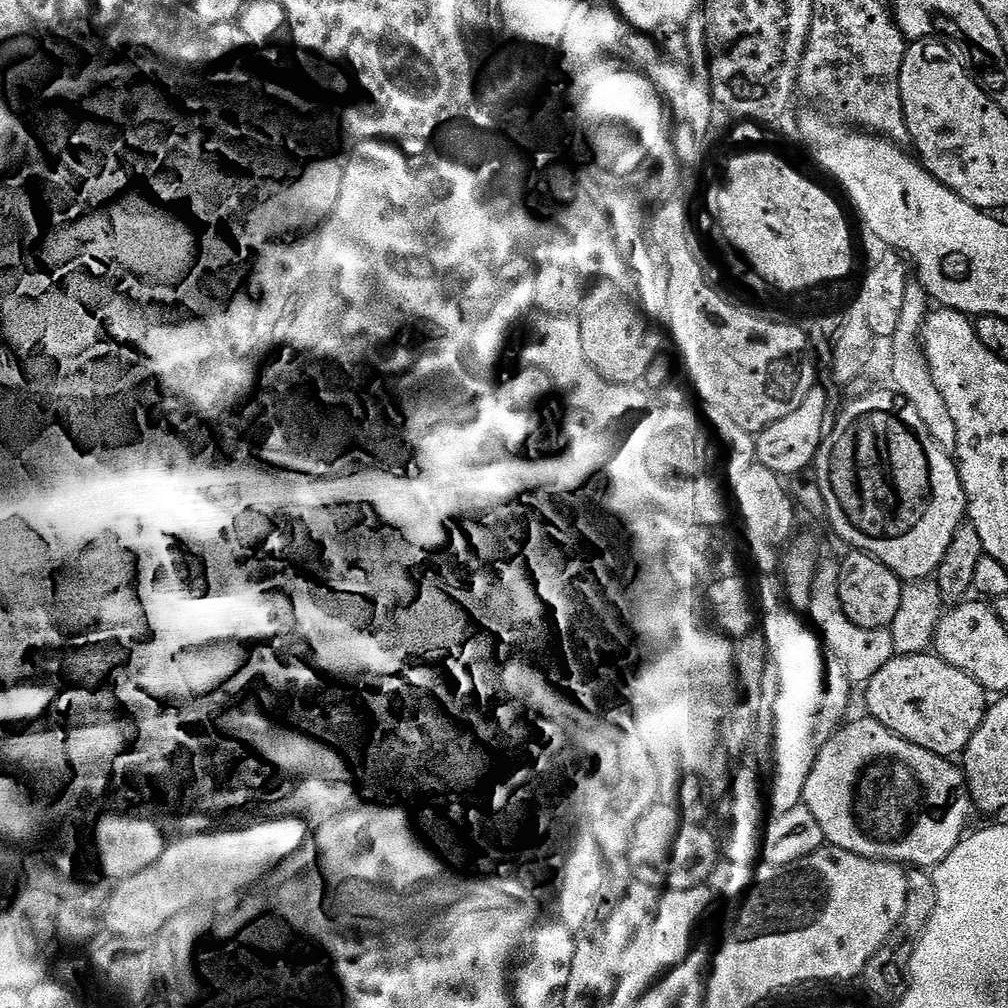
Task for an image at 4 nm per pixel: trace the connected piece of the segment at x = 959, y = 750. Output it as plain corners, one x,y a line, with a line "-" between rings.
896,656
866,685
867,715
896,736
939,756
959,757
968,749
990,707
989,693
977,680
950,666
941,656

